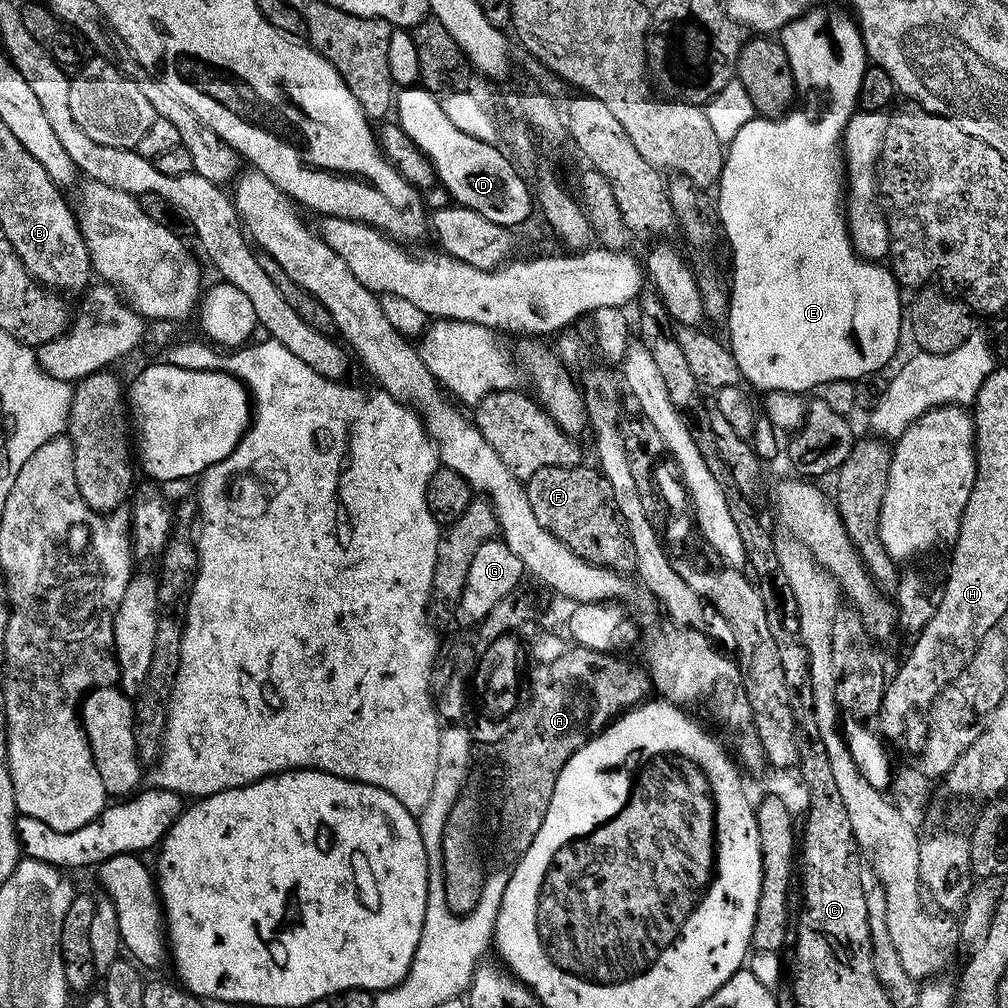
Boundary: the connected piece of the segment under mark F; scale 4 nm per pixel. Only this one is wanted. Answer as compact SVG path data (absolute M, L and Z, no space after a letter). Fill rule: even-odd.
M546 466L538 474L527 477L526 487L530 508L538 522L554 538L558 538L576 556L600 568L628 574L635 569L634 543L628 537L627 526L619 514L613 487L599 467Z

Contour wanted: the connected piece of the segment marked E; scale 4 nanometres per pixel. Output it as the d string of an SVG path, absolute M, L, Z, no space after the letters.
M816 6L805 12L803 16L800 16L798 19L792 20L791 23L787 24L787 26L779 33L778 40L783 44L785 52L789 56L790 68L793 70L793 80L796 83L796 95L799 97L800 101L795 105L795 107L776 119L753 118L750 122L746 122L746 126L742 126L742 130L738 130L738 134L734 134L731 144L727 145L726 148L724 169L720 175L720 182L718 185L718 191L720 191L718 224L722 229L723 239L725 236L725 238L728 239L729 246L732 247L732 266L734 268L732 276L730 275L730 303L728 306L728 319L726 321L726 327L728 327L726 343L728 347L731 348L734 358L738 362L741 377L743 377L745 381L749 380L754 387L761 388L761 393L765 394L772 391L788 391L808 394L810 393L809 391L811 388L817 387L817 389L819 389L821 386L825 386L830 383L831 380L848 379L857 381L861 378L871 377L873 375L871 372L876 372L879 368L884 368L891 362L892 355L896 352L896 343L900 340L900 293L902 293L902 288L892 275L890 267L885 266L883 263L866 260L856 255L856 250L852 247L852 237L848 231L848 221L845 217L846 179L845 163L842 155L842 141L844 139L844 131L847 128L847 123L850 122L853 112L857 111L858 108L860 87L862 86L862 78L864 77L864 69L866 67L864 39L860 37L860 26L856 23L855 19L849 15L849 13L847 16L844 12L831 12L828 8L819 8L819 6Z

